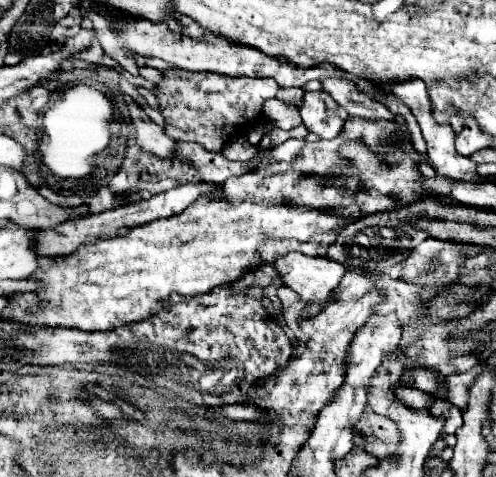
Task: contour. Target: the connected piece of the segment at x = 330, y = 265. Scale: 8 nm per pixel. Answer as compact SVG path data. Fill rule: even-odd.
M288 252L274 262L282 282L292 288L302 300L316 302L320 306L336 300L336 286L346 269L327 257L304 256L300 252Z

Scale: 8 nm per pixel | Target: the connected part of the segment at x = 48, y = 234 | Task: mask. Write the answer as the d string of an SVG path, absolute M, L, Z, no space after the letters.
M200 182L200 184L184 184L180 188L172 188L168 192L162 194L154 194L148 200L140 200L140 202L132 202L132 204L124 204L100 214L90 214L86 216L86 220L74 220L74 224L62 224L62 228L50 228L50 230L40 230L38 232L38 244L42 244L42 256L66 256L72 254L78 246L82 244L90 244L96 240L106 240L106 238L114 238L120 234L122 228L134 228L138 224L146 224L150 220L156 218L168 218L168 216L176 216L176 212L182 212L182 208L186 208L192 200L196 200L202 194L210 194L210 190L214 190L212 184Z

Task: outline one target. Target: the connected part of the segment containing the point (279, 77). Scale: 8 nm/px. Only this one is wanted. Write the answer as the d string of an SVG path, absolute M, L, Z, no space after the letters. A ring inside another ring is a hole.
M178 14L178 20L182 20L182 24L184 24L182 32L174 32L174 30L166 28L166 24L154 24L150 20L134 20L134 18L128 20L128 24L124 24L124 26L118 24L118 28L128 32L128 38L124 44L132 52L136 52L140 56L148 56L148 58L162 58L168 64L182 68L182 70L190 70L190 72L206 70L206 72L216 72L216 74L226 74L226 76L274 78L280 86L304 86L308 80L320 80L320 78L338 74L338 68L330 68L330 66L312 66L312 68L296 66L294 68L292 64L276 62L274 58L266 56L258 48L230 44L214 34L208 34L200 24L196 24L188 16Z

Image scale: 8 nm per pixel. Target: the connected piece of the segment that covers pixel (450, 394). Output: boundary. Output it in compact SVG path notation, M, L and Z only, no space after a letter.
M474 366L472 370L464 372L464 374L452 374L448 376L448 388L444 388L442 384L442 392L446 392L446 400L458 408L466 408L466 388L474 382L474 378L478 376L480 366Z

